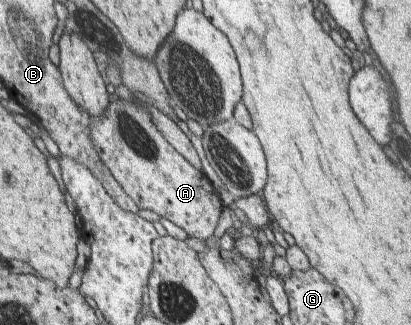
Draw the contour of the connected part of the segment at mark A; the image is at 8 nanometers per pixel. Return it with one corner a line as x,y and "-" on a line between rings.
112,98
108,107
96,117
90,117
90,139
95,152
109,169
113,178
125,194
141,209
148,208
151,212
167,218
169,222
177,224
189,236
205,241
213,236
219,216
223,210
223,203
219,193
203,171
196,169
175,147
159,132
152,121
151,113
141,103

